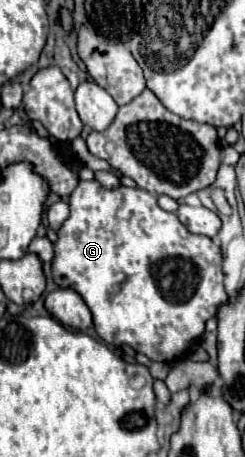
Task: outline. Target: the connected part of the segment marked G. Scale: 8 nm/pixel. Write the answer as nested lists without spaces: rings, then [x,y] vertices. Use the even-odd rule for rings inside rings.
[[[81,180],[77,184],[77,188],[71,192],[69,196],[69,218],[61,224],[61,228],[57,230],[57,240],[53,242],[53,262],[51,262],[51,272],[53,272],[53,280],[59,288],[73,288],[89,306],[91,314],[93,314],[93,324],[97,334],[113,346],[121,346],[127,344],[131,346],[135,352],[145,354],[149,360],[157,360],[157,362],[173,362],[179,358],[187,356],[187,350],[191,348],[191,344],[205,332],[205,322],[209,318],[215,316],[217,306],[227,302],[227,292],[223,288],[223,272],[221,272],[221,248],[215,246],[211,242],[211,238],[207,236],[199,236],[199,234],[191,234],[175,214],[165,212],[157,206],[157,196],[141,190],[141,188],[127,188],[127,186],[117,186],[117,188],[105,188],[101,186],[97,180]]]

